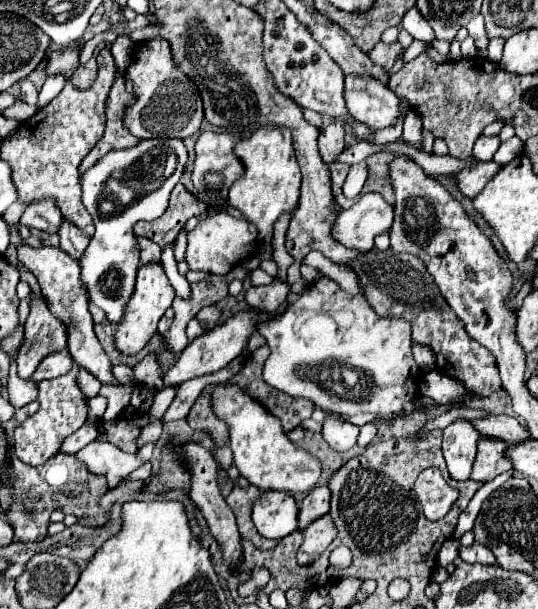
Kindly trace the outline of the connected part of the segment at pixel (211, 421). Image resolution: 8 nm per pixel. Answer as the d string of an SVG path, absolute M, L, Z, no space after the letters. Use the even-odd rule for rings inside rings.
M209 391L207 395L199 395L199 399L195 401L195 405L191 407L187 421L191 425L191 429L201 429L201 431L209 431L215 439L215 443L219 447L223 447L229 441L227 435L227 425L223 421L219 421L213 411L211 411L211 403L209 403Z

